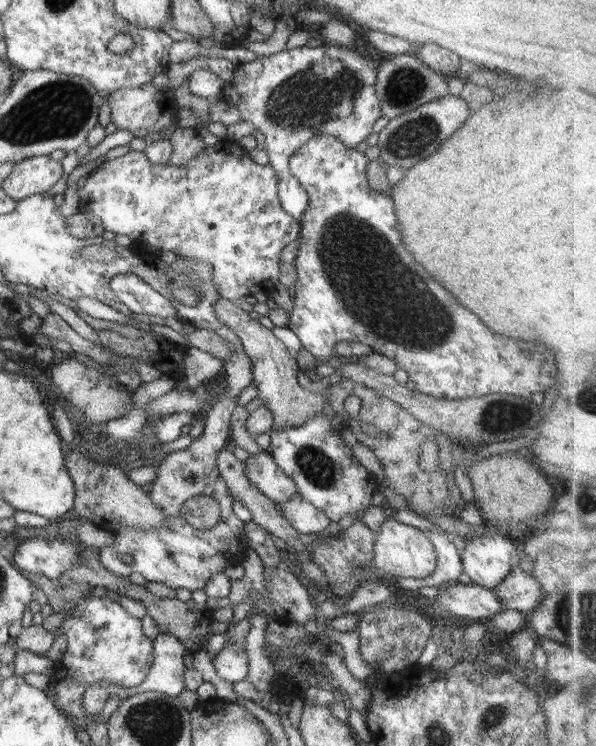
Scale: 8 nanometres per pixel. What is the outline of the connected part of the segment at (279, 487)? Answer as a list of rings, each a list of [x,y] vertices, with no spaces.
[[[268,452],[252,454],[244,463],[248,480],[277,504],[290,500],[298,493],[294,480],[275,463]]]

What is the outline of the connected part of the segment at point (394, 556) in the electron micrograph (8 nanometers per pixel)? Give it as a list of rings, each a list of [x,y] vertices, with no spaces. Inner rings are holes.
[[[387,518],[382,525],[373,548],[373,559],[369,569],[377,576],[390,579],[404,576],[406,578],[426,578],[437,565],[436,551],[427,533],[420,529],[398,522],[395,518]]]

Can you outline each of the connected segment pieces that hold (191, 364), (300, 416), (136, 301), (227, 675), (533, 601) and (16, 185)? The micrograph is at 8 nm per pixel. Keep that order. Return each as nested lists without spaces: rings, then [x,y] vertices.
[[[185,347],[184,351],[185,371],[179,377],[188,384],[190,390],[196,390],[209,380],[220,379],[222,377],[222,361],[197,348]]]
[[[218,297],[215,302],[214,313],[222,323],[222,328],[230,329],[238,337],[242,349],[246,351],[246,355],[254,365],[252,373],[258,386],[258,397],[273,414],[273,428],[290,428],[306,424],[307,420],[312,420],[321,414],[327,394],[318,395],[300,386],[297,380],[299,371],[297,360],[290,355],[289,349],[274,336],[273,332],[262,326],[259,321],[253,320],[248,312],[235,304],[235,301]]]
[[[116,275],[110,279],[109,285],[129,313],[159,316],[163,319],[178,315],[170,300],[152,288],[140,276]]]
[[[247,617],[236,623],[230,622],[225,632],[226,645],[212,658],[217,675],[222,680],[235,683],[247,678],[249,664],[245,653],[245,639],[250,629],[251,621]]]
[[[517,566],[497,587],[493,588],[501,606],[530,614],[544,598],[544,590],[532,573]]]
[[[50,155],[35,156],[17,162],[1,189],[19,201],[33,194],[47,193],[62,176],[61,161],[52,159]]]

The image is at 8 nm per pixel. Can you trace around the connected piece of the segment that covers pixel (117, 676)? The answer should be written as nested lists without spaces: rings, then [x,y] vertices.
[[[108,596],[85,599],[84,605],[82,617],[74,617],[69,614],[64,619],[60,634],[66,636],[68,646],[63,659],[58,662],[55,661],[53,666],[54,678],[49,681],[46,688],[46,691],[51,689],[55,692],[56,701],[54,703],[56,708],[66,716],[70,716],[75,726],[81,729],[88,726],[86,719],[90,721],[98,720],[99,715],[99,712],[97,712],[97,714],[90,714],[90,716],[86,717],[81,703],[86,687],[98,681],[110,681],[123,687],[135,687],[140,685],[146,678],[153,663],[153,640],[144,635],[140,619],[131,616],[118,601],[109,599]]]

